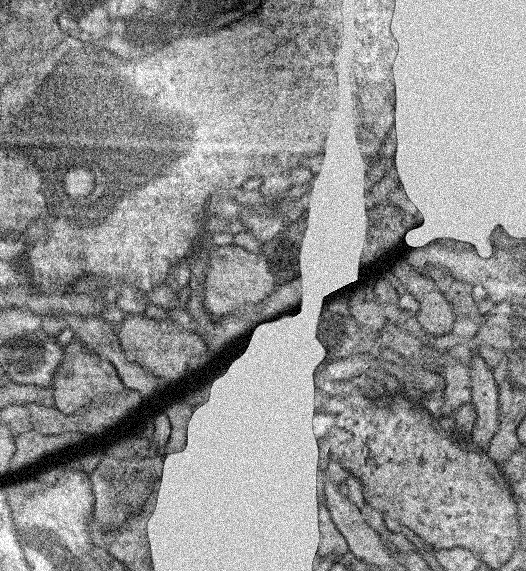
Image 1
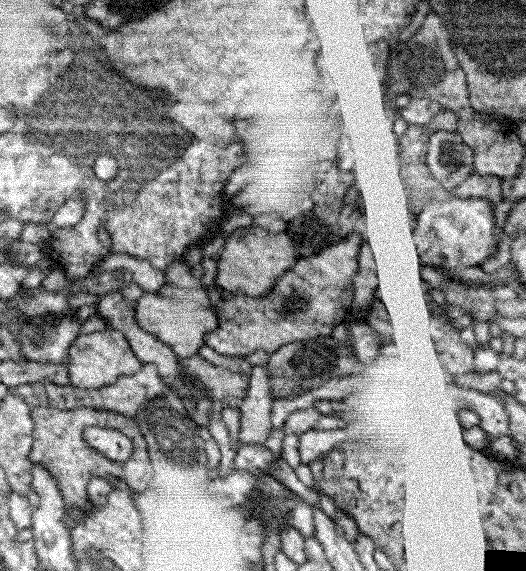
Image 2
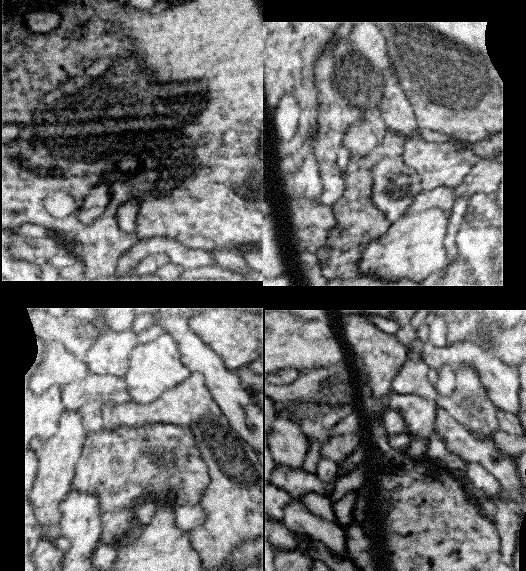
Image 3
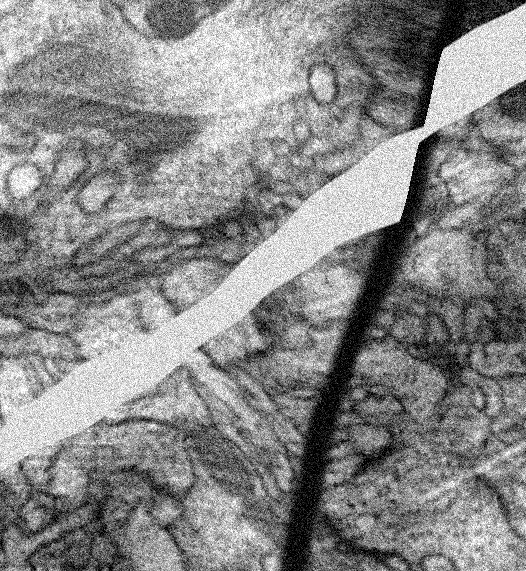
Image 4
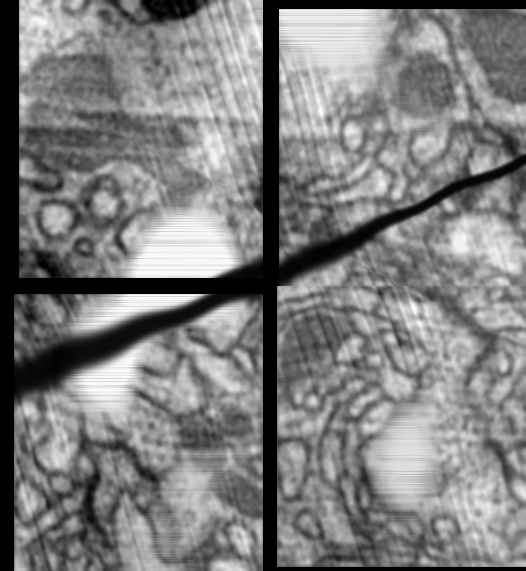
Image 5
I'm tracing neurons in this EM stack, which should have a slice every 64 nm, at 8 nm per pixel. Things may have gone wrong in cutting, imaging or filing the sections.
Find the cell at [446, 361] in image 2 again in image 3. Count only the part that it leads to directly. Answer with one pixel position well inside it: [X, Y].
[384, 357]

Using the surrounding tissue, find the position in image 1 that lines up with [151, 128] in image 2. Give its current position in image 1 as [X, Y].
[128, 142]

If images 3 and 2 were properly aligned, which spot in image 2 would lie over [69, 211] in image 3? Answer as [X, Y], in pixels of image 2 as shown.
[49, 212]

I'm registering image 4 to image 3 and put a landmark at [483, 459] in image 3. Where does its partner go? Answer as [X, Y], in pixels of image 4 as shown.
[525, 482]

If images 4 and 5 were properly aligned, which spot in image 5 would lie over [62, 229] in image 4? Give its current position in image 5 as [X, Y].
[112, 273]

